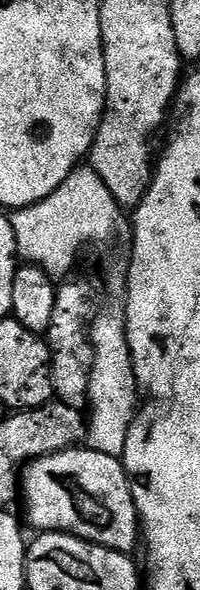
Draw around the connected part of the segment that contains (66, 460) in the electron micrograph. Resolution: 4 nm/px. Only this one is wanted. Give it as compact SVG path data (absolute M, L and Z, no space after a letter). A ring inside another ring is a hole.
M67 449L45 455L25 464L20 471L20 499L26 502L26 517L36 531L63 531L88 543L111 548L122 554L133 554L140 541L140 520L130 488L130 476L117 455L89 449Z

